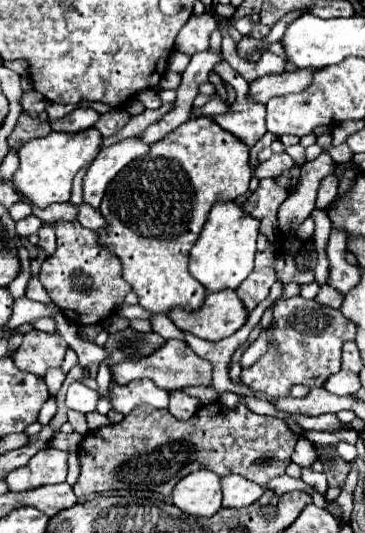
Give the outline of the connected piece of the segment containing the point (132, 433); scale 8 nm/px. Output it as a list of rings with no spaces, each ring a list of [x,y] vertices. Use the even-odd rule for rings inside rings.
[[[220,401],[204,405],[194,419],[178,421],[170,415],[168,409],[154,409],[148,405],[136,405],[122,423],[106,425],[96,431],[90,431],[80,443],[80,477],[72,487],[76,497],[88,497],[94,493],[104,493],[112,489],[140,489],[140,491],[156,491],[168,497],[174,485],[192,471],[208,469],[218,477],[226,477],[230,473],[238,473],[248,481],[258,485],[266,485],[270,479],[284,475],[290,455],[296,447],[298,437],[288,429],[282,419],[256,415],[246,405],[238,405],[236,411],[220,409]]]

